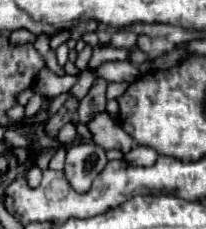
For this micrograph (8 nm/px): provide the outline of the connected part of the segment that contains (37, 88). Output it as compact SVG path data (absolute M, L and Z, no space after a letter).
M44 67L40 73L38 73L38 79L34 83L34 93L42 95L44 99L52 101L54 97L62 95L62 93L68 93L72 89L72 85L78 81L78 77L70 77L70 75L64 75L64 77L58 77L54 75L48 67Z

